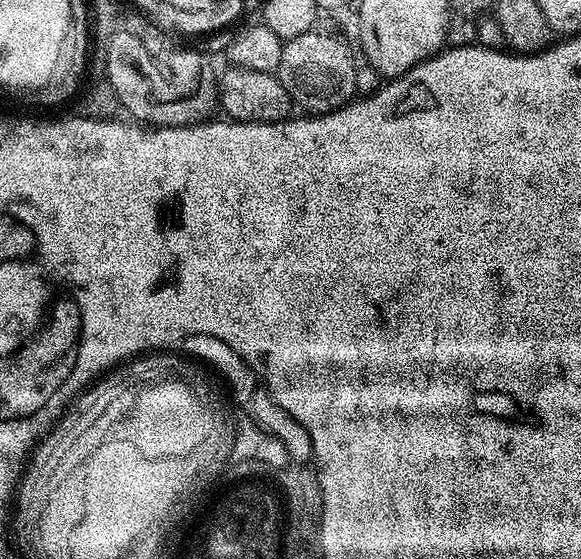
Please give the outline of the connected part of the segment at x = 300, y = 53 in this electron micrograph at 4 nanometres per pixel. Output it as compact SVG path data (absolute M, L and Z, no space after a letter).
M313 30L307 32L306 34L298 34L298 38L294 38L293 40L285 40L284 41L284 49L282 50L282 62L280 63L278 69L278 77L282 86L285 87L285 90L291 96L291 103L293 105L298 106L301 104L301 109L307 110L312 114L323 114L325 112L333 112L335 108L341 108L342 105L349 103L357 95L356 92L356 60L352 57L352 52L348 49L348 44L344 40L339 40L336 36L331 36L328 32L320 32L321 30Z

